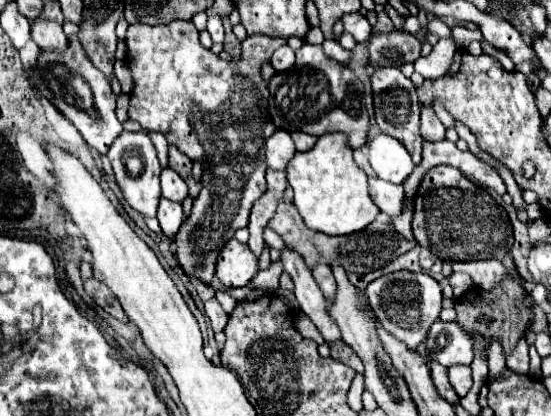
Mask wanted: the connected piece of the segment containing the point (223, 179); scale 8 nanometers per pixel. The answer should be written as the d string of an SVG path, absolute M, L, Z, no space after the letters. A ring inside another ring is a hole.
M172 21L168 25L130 25L126 33L128 55L126 63L134 77L134 89L130 93L128 117L138 121L146 131L160 131L170 145L180 147L186 157L204 165L204 189L194 201L192 215L184 221L176 235L178 261L186 275L198 277L204 283L214 281L214 267L220 249L234 231L248 225L248 215L254 201L266 191L266 159L264 143L274 133L274 123L268 117L268 83L260 79L260 69L270 61L272 53L286 45L284 39L268 39L266 35L247 36L241 42L241 59L222 61L210 49L204 49L198 39L198 29L192 21Z

